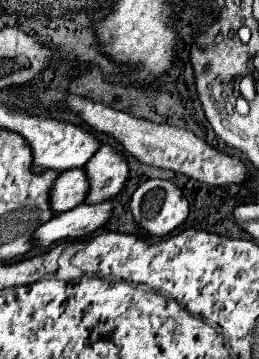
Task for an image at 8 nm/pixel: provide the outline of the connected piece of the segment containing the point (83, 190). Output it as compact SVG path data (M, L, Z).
M69 169L63 175L59 175L49 193L53 215L71 211L73 207L81 205L87 197L87 191L89 191L89 183L85 179L83 169Z

